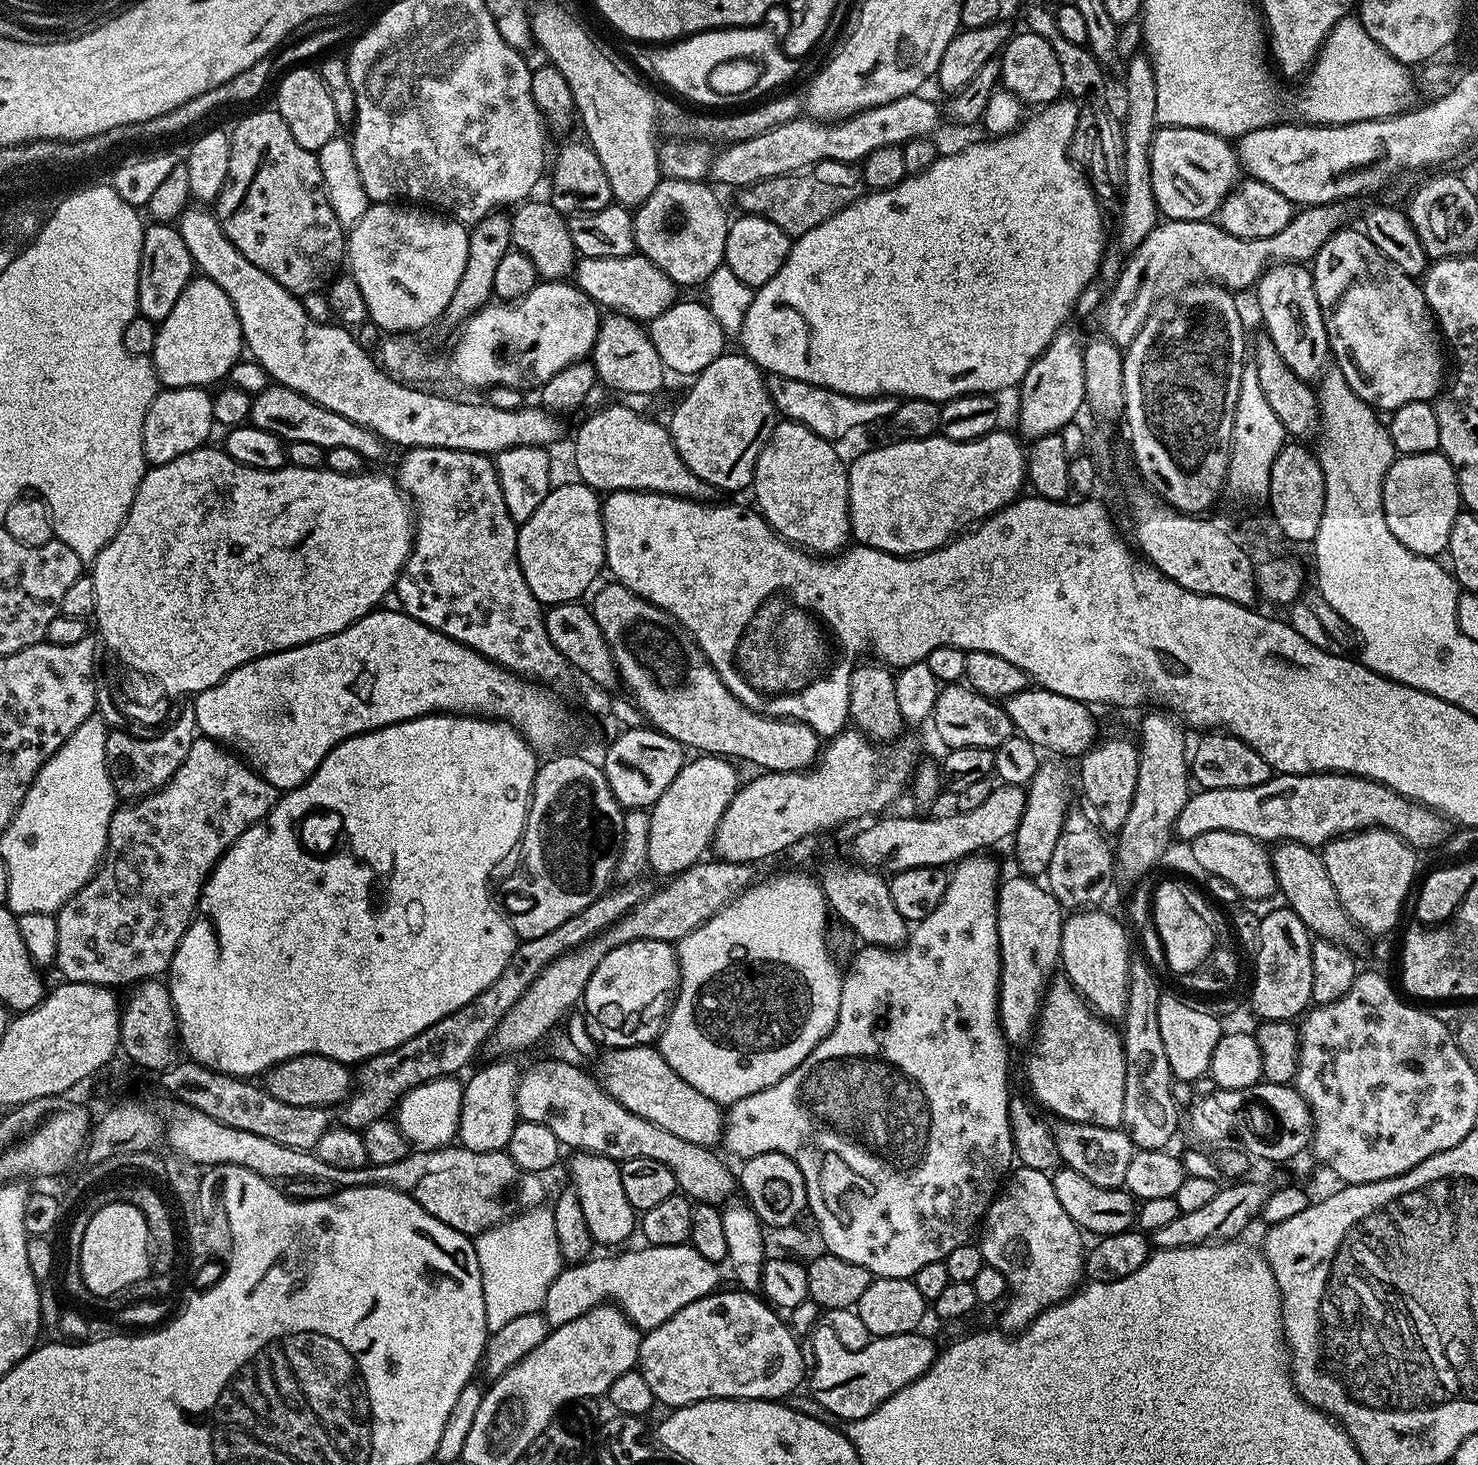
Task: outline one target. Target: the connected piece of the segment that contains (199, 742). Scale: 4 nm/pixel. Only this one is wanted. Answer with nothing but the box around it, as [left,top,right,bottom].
[55,738,278,989]

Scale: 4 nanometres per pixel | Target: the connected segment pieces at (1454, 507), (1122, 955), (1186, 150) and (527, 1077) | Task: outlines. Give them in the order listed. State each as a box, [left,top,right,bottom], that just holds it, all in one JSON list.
[[1384,452,1461,557],[1059,910,1133,1022],[1149,127,1242,221],[516,1060,737,1205]]

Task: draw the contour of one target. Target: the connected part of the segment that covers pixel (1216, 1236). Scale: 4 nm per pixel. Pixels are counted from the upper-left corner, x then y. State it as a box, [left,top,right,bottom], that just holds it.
[1150,1179,1270,1250]

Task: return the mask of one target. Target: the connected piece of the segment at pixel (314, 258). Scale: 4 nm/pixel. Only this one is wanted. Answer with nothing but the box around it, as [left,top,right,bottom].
[214,110,346,298]

